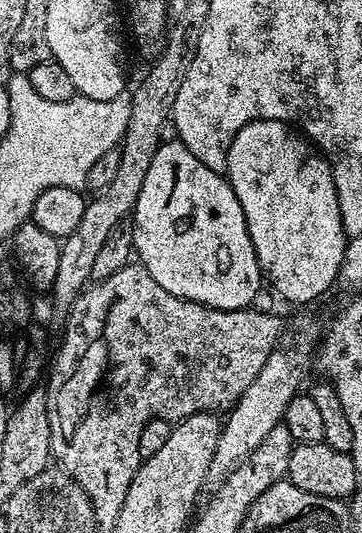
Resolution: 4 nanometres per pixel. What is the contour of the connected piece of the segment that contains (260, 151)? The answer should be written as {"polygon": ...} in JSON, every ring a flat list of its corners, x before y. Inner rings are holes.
{"polygon":[[254,120,243,126,230,144,226,177,234,188,234,196,238,196,238,204,242,204,246,228,267,285,269,282,288,302,312,302,337,285,346,245,338,192,334,188,332,167,327,158,313,148,307,138,297,133,289,123]]}

